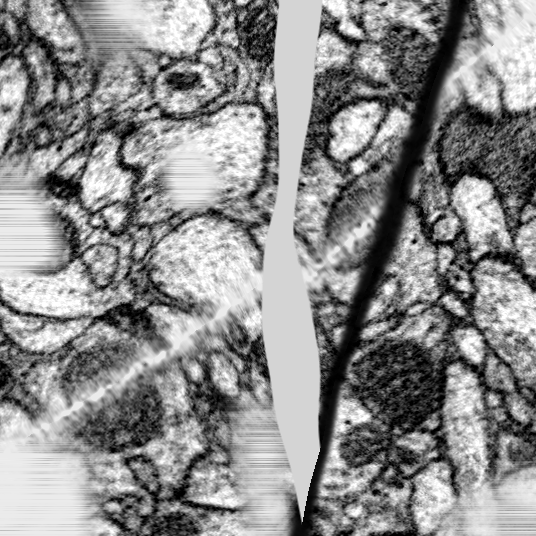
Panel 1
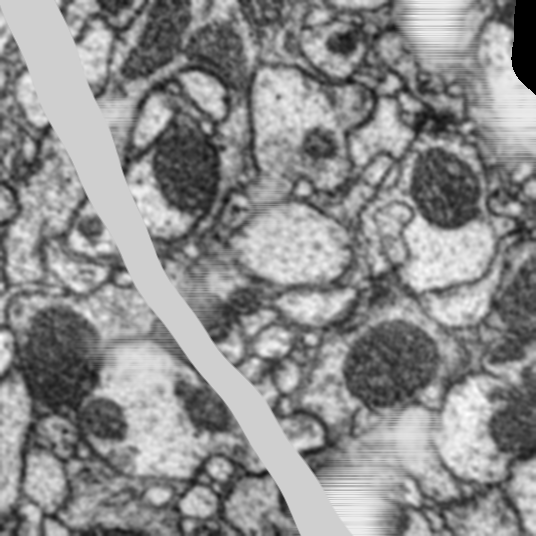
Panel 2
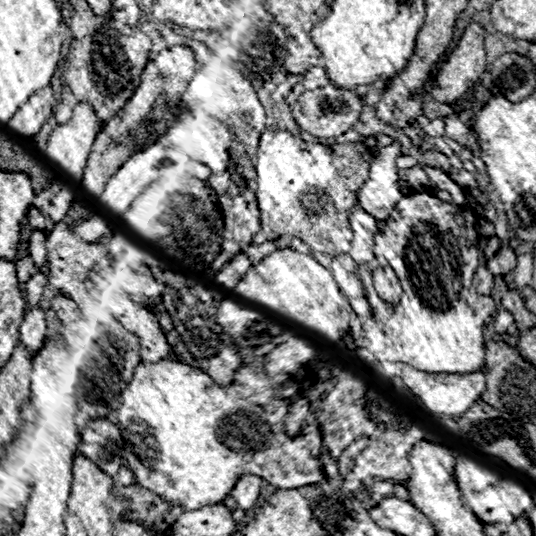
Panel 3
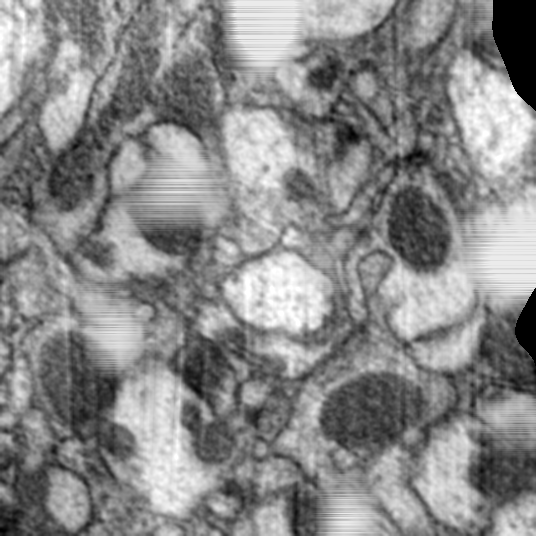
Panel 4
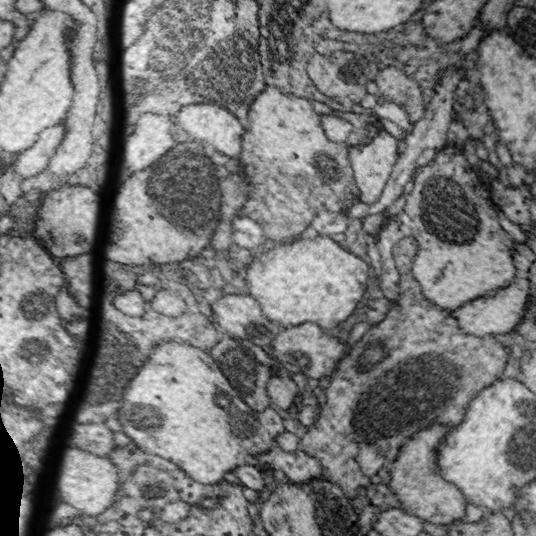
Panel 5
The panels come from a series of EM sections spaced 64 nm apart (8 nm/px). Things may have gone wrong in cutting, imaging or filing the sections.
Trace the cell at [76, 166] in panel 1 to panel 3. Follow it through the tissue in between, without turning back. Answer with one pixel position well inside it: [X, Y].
[418, 178]

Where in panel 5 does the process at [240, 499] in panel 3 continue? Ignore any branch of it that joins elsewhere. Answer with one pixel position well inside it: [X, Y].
[251, 478]

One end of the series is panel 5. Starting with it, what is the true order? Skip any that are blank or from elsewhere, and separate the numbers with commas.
5, 4, 2, 1, 3

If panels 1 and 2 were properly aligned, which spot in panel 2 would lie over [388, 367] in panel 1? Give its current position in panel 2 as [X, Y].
[70, 344]

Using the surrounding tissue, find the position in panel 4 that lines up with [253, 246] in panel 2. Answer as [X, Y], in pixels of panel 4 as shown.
[246, 291]

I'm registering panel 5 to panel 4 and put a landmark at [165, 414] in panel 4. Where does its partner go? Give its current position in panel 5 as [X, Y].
[200, 398]

